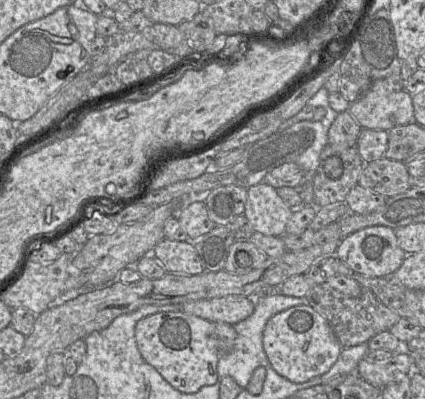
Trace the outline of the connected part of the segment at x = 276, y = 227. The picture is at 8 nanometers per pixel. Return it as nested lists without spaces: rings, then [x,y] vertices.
[[[261,182],[247,189],[244,215],[254,231],[280,237],[292,212],[274,187]]]

